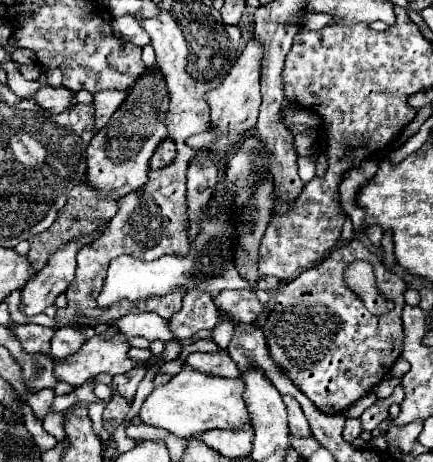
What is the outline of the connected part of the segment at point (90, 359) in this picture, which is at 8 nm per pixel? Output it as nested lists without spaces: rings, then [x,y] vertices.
[[[118,330],[112,338],[108,338],[108,340],[94,336],[94,338],[86,340],[86,342],[82,344],[82,348],[80,348],[74,356],[56,362],[56,364],[54,364],[54,374],[56,374],[56,378],[62,380],[62,382],[68,382],[68,384],[72,384],[72,386],[82,386],[86,380],[90,380],[92,376],[96,376],[96,374],[100,374],[100,372],[108,372],[108,374],[114,374],[114,376],[116,376],[116,374],[124,374],[124,372],[128,372],[128,370],[132,370],[132,368],[146,366],[146,364],[148,364],[146,360],[138,362],[138,360],[132,360],[132,358],[128,356],[130,348],[132,348],[132,346],[128,344],[128,336],[126,336],[124,332],[120,332],[120,330]]]

